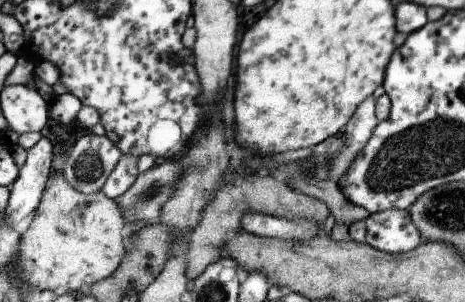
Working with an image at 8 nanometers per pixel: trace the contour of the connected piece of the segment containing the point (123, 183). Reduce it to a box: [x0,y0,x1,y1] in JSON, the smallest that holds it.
[100,154,139,200]

